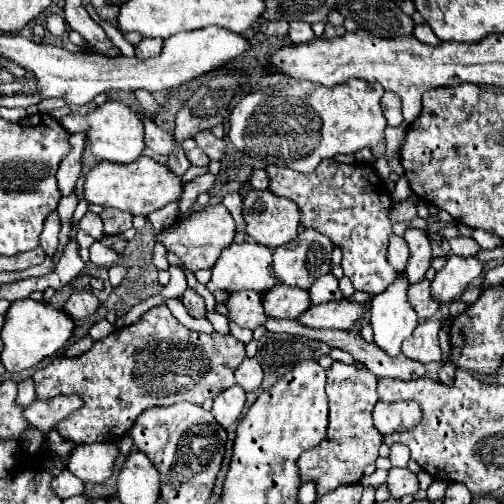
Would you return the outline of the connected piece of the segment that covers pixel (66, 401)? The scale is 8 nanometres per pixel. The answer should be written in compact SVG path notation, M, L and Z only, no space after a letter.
M58 396L46 402L32 402L24 408L24 418L40 432L48 434L54 428L54 424L66 418L68 412L76 412L80 406L82 400L78 400L76 396Z

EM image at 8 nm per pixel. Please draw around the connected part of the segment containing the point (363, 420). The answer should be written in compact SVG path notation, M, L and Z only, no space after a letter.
M334 362L326 370L326 392L330 398L328 438L318 448L312 448L298 458L300 482L316 482L318 498L342 484L360 482L364 468L376 462L378 448L382 444L382 434L374 428L372 422L372 410L378 402L376 384L378 378L370 370L360 370L344 362Z

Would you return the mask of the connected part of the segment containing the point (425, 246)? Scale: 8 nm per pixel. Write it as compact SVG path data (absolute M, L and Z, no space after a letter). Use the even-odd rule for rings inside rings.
M406 230L404 238L410 246L410 258L408 258L406 274L408 274L410 284L416 284L416 282L424 280L424 274L430 268L430 262L432 262L430 240L428 240L424 230Z

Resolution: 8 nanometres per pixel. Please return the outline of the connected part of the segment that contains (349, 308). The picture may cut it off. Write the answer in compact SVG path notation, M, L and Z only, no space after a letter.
M342 298L338 302L326 302L320 306L310 306L298 320L308 328L352 328L366 314L366 304Z

